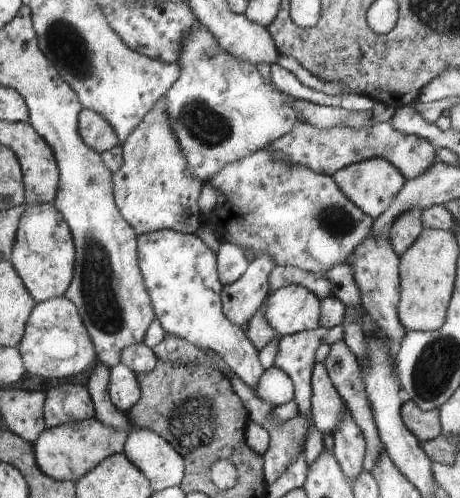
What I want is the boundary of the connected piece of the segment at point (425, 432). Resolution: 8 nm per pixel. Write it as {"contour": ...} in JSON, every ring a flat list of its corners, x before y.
{"contour":[[412,401,404,403,400,416,409,433,415,436,419,444,434,440,440,430,437,410,421,411]]}

